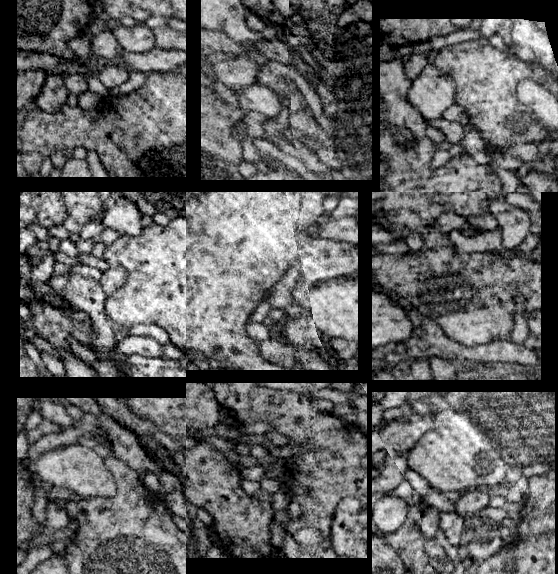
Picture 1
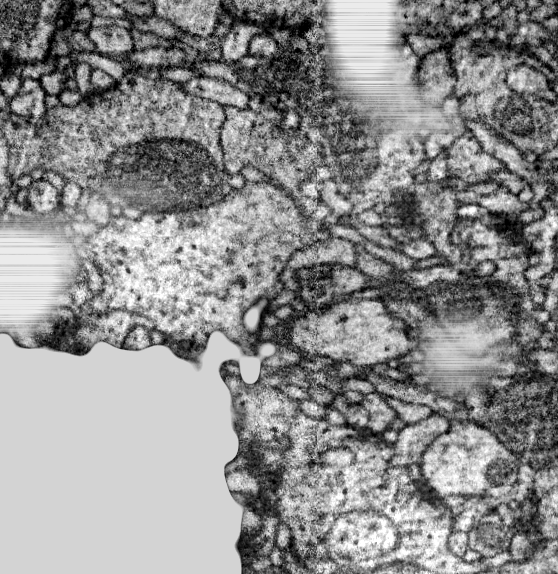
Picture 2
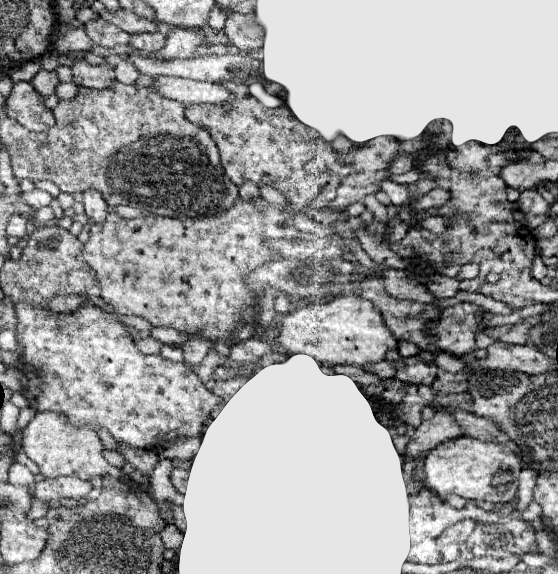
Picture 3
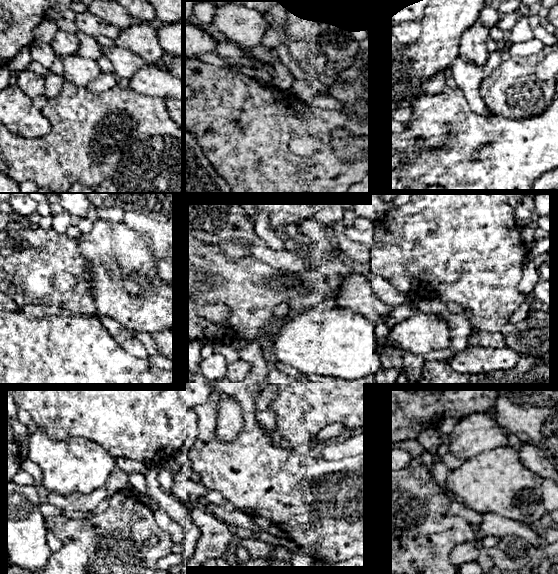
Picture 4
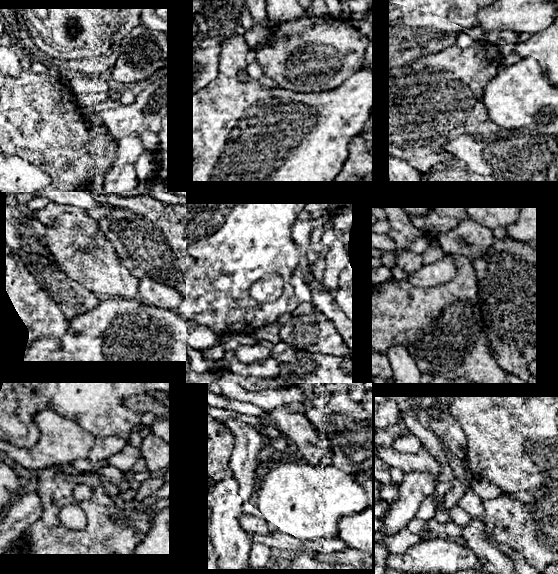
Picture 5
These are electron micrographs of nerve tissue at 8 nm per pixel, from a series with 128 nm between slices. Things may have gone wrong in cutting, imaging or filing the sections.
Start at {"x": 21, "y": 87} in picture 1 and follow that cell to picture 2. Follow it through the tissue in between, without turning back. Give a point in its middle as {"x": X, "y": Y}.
{"x": 10, "y": 84}

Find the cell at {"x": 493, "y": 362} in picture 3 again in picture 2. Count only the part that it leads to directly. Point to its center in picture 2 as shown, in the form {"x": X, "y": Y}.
{"x": 547, "y": 362}

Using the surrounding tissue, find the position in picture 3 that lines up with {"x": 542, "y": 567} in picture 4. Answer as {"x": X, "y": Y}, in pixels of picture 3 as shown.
{"x": 522, "y": 559}

